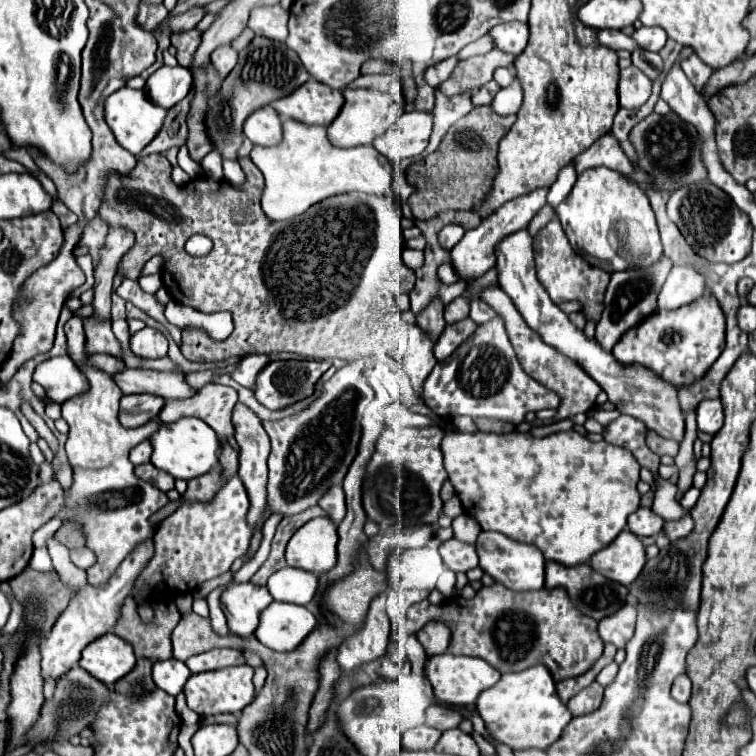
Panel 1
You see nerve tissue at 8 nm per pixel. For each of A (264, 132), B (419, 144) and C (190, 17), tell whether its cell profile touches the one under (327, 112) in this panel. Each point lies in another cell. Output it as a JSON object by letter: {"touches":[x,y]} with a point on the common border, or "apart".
{"A":{"touches":[276,111]},"B":"apart","C":"apart"}

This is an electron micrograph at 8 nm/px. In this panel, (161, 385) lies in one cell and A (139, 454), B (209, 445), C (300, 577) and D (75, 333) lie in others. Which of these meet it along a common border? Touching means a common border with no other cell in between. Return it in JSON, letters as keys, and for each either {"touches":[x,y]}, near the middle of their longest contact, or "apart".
{"A":"apart","B":"apart","C":"apart","D":{"touches":[117,385]}}

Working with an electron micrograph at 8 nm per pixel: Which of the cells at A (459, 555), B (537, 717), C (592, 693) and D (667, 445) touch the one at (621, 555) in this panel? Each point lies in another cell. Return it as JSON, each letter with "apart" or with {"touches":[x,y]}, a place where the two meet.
{"A":"apart","B":"apart","C":"apart","D":"apart"}

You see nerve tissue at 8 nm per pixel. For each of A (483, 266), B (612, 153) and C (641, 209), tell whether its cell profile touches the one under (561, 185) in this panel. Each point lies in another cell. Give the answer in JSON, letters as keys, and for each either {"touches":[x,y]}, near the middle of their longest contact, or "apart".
{"A":{"touches":[547,194]},"B":{"touches":[574,167]},"C":{"touches":[569,192]}}

